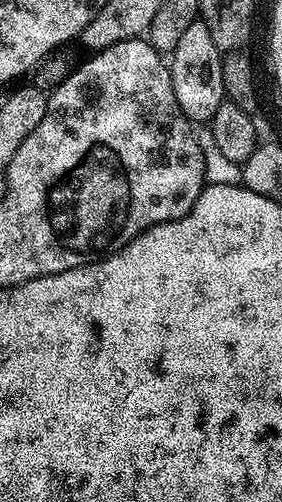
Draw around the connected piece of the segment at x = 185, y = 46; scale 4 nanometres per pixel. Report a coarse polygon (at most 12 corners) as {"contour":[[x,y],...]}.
{"contour":[[200,21],[171,52],[179,109],[208,124],[226,102],[222,54]]}

